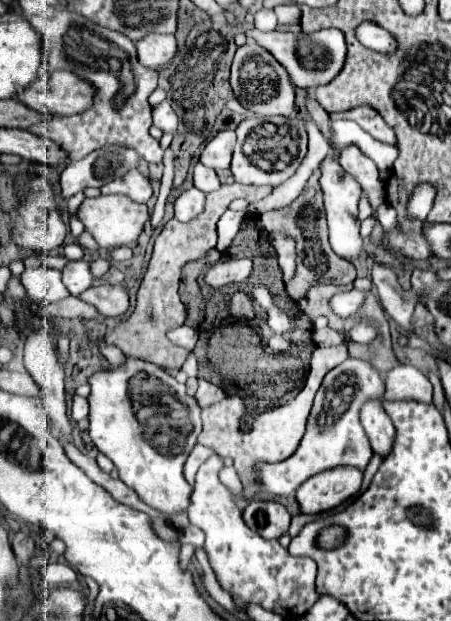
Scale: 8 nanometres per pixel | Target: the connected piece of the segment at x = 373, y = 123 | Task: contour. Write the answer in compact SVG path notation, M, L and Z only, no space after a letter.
M358 106L350 112L332 112L330 114L332 120L338 120L338 118L348 118L348 120L354 120L358 122L370 136L374 136L376 140L380 142L386 142L386 144L394 144L396 146L396 134L394 130L384 122L384 118L378 114L378 110L374 110L372 106Z

